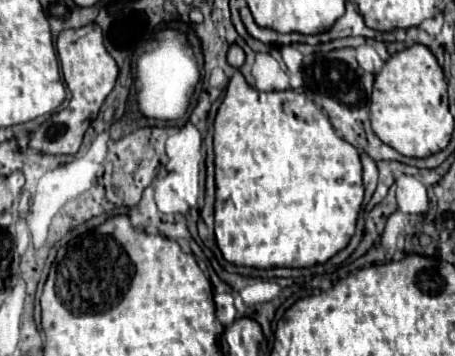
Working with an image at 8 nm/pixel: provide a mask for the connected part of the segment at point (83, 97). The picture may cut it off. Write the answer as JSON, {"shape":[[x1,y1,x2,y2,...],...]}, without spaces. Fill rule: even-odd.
{"shape":[[97,23,79,27,79,29,67,29,61,31,57,37,57,55,63,71,63,79,67,83,67,89,71,91,71,101,67,109,51,115,49,125,49,139,31,139,31,147,39,149,43,153,77,153,81,147,83,135,89,129,91,121,97,117,105,97,111,93,115,79,117,79,117,63,107,53,103,45,103,33]]}

